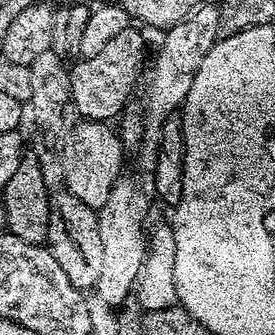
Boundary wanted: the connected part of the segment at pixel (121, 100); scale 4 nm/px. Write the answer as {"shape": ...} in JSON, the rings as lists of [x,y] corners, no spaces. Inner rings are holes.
{"shape":[[[128,26],[121,30],[121,34],[116,34],[94,58],[79,58],[76,64],[70,65],[72,102],[84,121],[111,122],[115,115],[116,119],[128,107],[127,102],[139,84],[139,75],[147,60],[147,40],[138,30],[138,27]]]}

